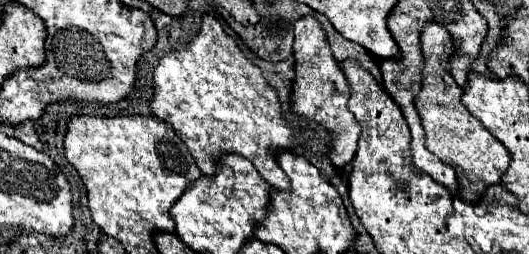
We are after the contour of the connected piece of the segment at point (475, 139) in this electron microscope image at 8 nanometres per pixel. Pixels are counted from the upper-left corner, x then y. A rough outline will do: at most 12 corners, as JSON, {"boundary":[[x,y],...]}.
{"boundary":[[448,31],[420,33],[414,105],[426,149],[454,167],[458,195],[476,203],[500,183],[510,153],[462,107],[446,67]]}

